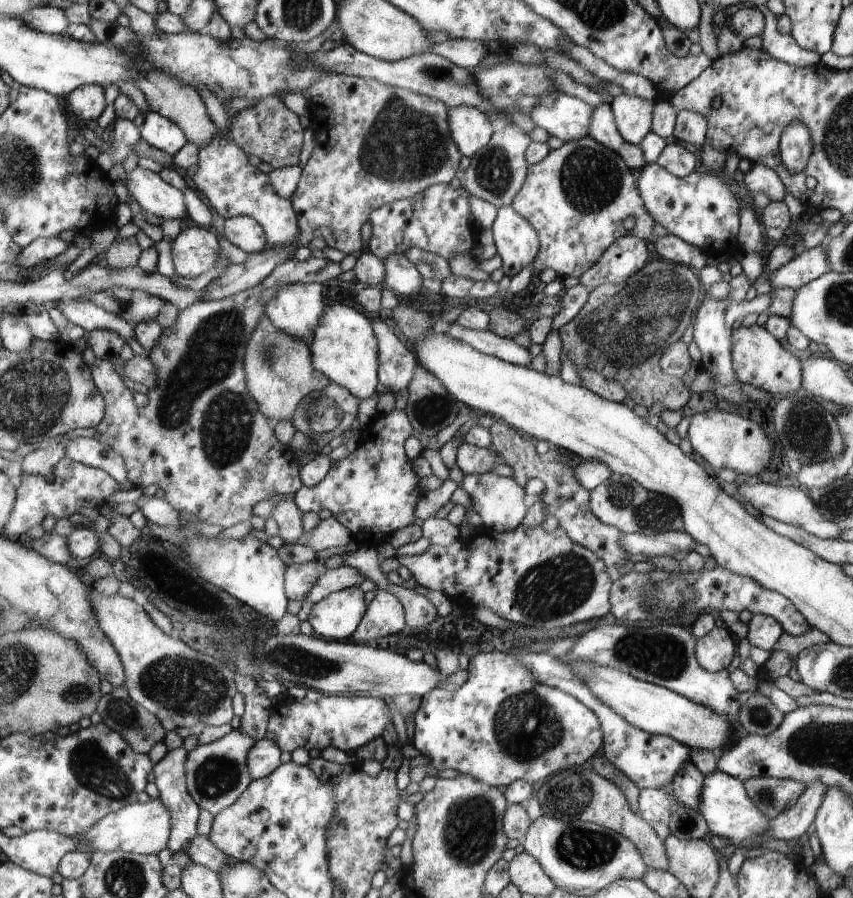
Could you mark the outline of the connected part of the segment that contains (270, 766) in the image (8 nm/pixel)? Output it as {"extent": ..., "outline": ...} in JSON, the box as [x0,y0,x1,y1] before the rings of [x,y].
{"extent":[246,738,282,780],"outline":[[[264,738],[255,742],[246,756],[246,764],[253,780],[265,778],[277,770],[282,764],[282,751],[272,740]]]}

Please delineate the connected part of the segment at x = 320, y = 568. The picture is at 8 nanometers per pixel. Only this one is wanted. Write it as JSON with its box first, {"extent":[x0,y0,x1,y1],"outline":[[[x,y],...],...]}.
{"extent":[285,559,329,601],"outline":[[[318,559],[301,564],[290,564],[286,568],[285,593],[288,594],[290,600],[304,601],[318,578],[326,574],[328,570],[329,568],[326,568]]]}

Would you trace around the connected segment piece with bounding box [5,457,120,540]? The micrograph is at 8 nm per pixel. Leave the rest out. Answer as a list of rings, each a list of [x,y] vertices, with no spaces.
[[[67,457],[62,458],[54,466],[53,476],[50,479],[44,478],[44,476],[21,475],[18,481],[18,500],[16,500],[12,518],[6,526],[5,534],[7,537],[12,537],[13,540],[19,540],[29,529],[42,524],[46,516],[54,516],[57,520],[68,519],[80,508],[95,508],[116,490],[120,490],[116,480],[111,479],[100,469],[86,467]]]

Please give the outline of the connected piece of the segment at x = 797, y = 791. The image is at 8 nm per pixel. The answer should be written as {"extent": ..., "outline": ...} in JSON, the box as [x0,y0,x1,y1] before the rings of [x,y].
{"extent":[744,776,807,818],"outline":[[[756,776],[744,782],[750,800],[768,818],[777,818],[784,810],[796,805],[807,786],[796,780],[778,780]]]}

